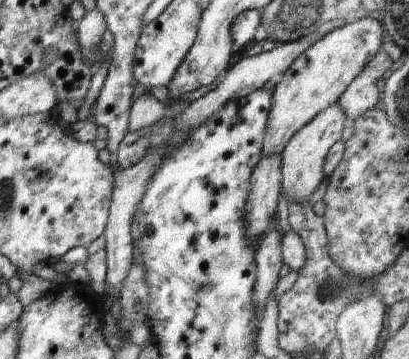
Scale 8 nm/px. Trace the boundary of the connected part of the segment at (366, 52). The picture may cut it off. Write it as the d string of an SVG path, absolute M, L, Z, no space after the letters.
M371 18L348 19L345 26L333 29L307 50L283 73L283 78L272 92L271 110L265 126L265 138L261 142L261 157L281 155L291 137L311 122L321 110L333 106L347 87L379 52L384 26Z

